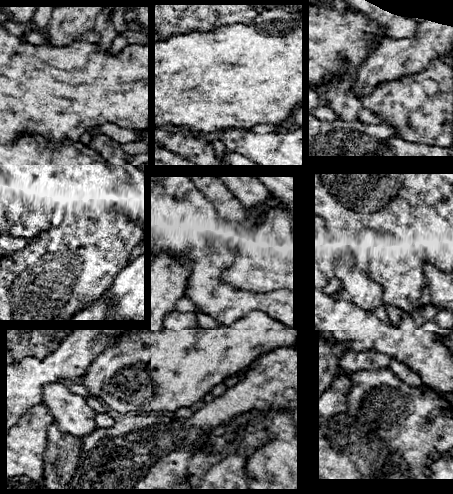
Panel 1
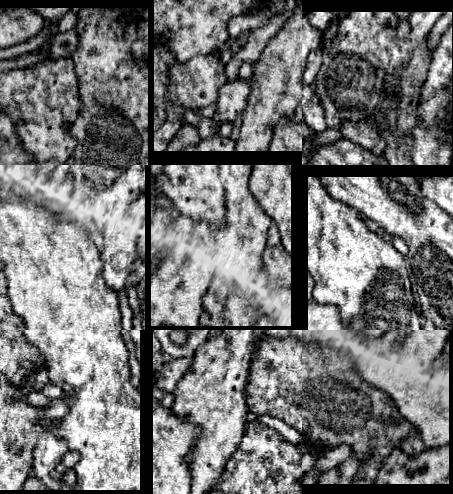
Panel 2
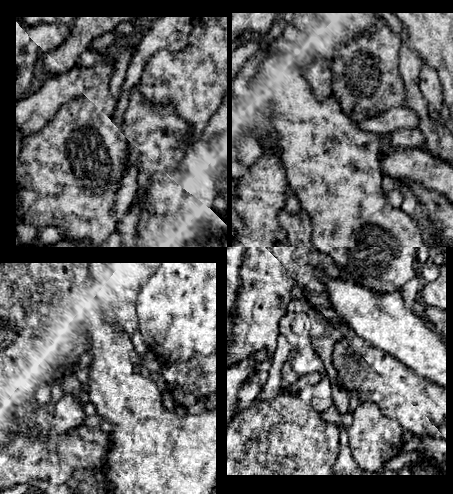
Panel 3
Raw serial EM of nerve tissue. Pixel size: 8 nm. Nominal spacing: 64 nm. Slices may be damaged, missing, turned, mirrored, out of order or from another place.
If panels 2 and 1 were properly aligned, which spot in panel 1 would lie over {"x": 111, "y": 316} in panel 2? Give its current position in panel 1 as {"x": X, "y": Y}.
{"x": 189, "y": 121}

